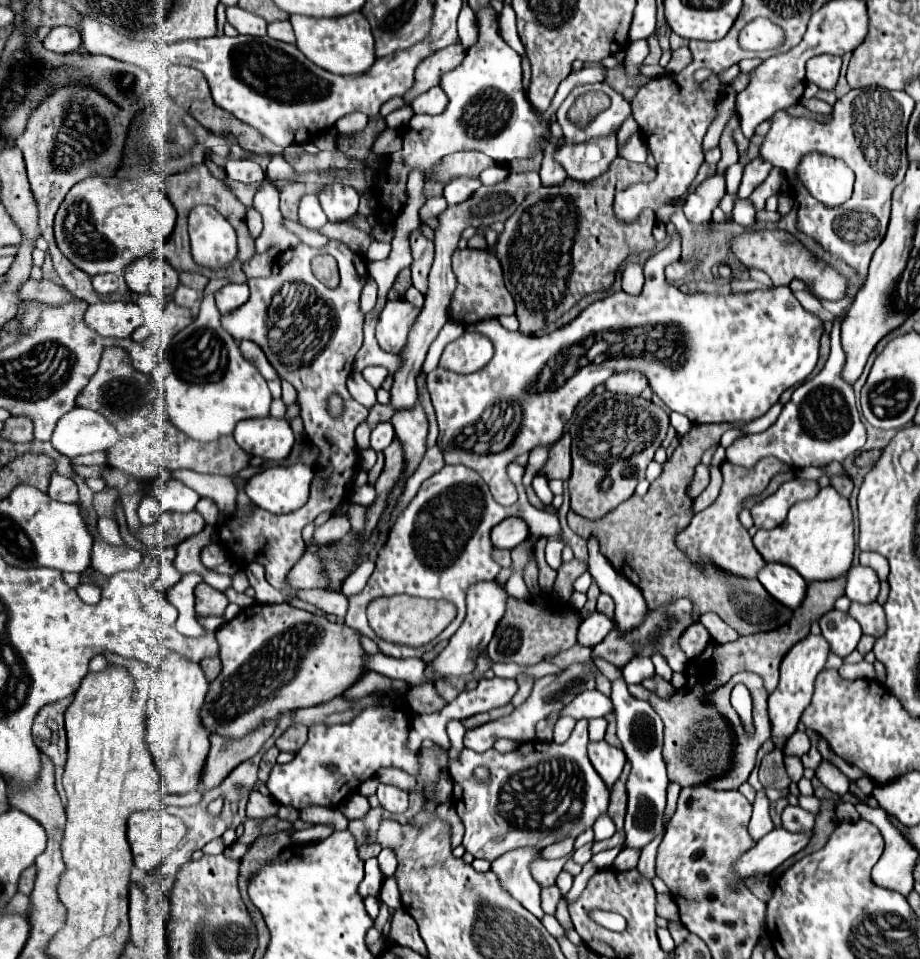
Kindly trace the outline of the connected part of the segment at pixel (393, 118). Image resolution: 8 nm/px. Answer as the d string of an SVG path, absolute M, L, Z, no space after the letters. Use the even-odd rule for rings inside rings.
M402 107L402 109L396 109L392 111L388 117L386 117L386 123L388 127L394 127L394 129L404 129L408 125L408 121L412 119L414 111L412 107Z

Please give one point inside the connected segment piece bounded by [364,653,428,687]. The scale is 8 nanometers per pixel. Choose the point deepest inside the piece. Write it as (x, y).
(411, 671)

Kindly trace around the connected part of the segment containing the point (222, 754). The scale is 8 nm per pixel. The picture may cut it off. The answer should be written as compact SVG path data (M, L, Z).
M278 719L266 721L260 729L254 733L248 733L242 739L224 739L218 735L210 735L210 753L206 757L206 765L202 769L202 789L214 789L218 787L228 773L238 767L242 761L254 757L254 753L260 751L264 741L272 735Z

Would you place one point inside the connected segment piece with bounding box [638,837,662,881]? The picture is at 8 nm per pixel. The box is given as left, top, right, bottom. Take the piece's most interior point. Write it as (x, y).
(647, 865)

